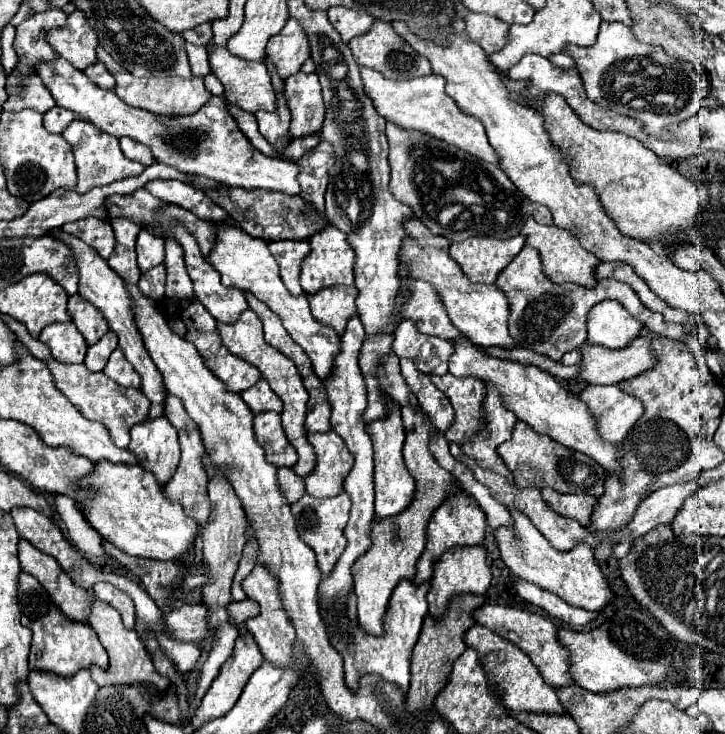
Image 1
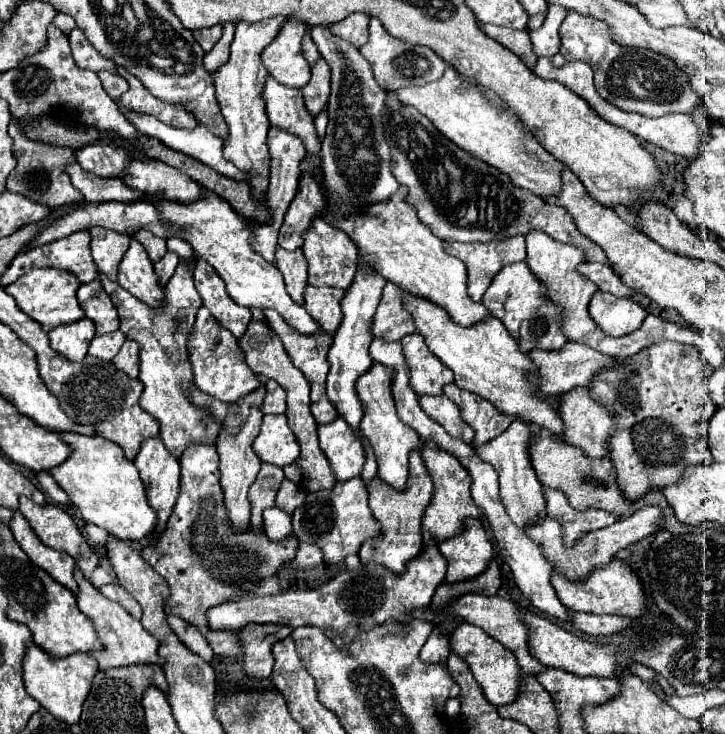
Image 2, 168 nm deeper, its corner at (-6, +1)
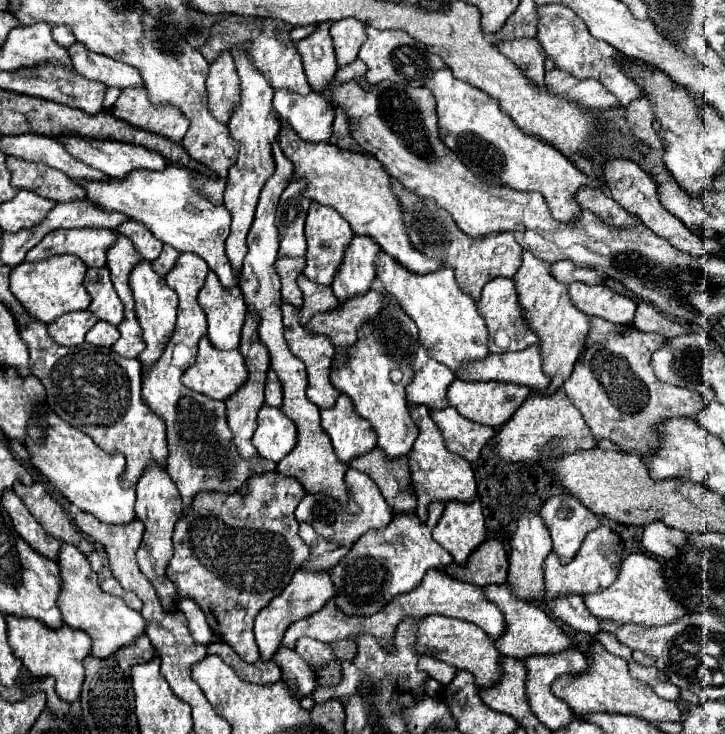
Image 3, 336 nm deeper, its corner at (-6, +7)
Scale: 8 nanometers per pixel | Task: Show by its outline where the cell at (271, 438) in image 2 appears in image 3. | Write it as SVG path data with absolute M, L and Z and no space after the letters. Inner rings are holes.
M264 404L252 444L262 458L280 462L296 446L296 426L280 408Z

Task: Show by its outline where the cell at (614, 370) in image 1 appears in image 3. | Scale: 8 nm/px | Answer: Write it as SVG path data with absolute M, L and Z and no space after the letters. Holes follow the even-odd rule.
M538 344L520 352L490 354L470 368L470 372L454 372L466 382L514 382L532 390L542 390L550 384L550 378L542 372L542 358Z

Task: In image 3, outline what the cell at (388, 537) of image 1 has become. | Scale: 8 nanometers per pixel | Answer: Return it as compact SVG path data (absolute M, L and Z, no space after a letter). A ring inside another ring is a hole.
M376 446L370 452L356 456L350 466L368 474L378 484L386 502L394 508L394 514L416 510L416 494L412 490L406 456L400 456L398 460L386 460Z

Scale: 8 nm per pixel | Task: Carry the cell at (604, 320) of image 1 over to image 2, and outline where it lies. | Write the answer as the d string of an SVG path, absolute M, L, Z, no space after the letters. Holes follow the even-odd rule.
M596 292L590 300L588 312L598 328L608 336L626 336L638 330L648 314L638 302L608 292Z

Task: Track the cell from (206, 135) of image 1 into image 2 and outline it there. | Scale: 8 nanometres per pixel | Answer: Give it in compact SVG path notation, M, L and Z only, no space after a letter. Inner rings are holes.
M116 100L116 104L118 104L120 112L122 112L122 114L130 120L130 124L132 124L132 126L134 126L134 128L142 134L142 136L156 138L158 142L162 142L162 144L164 144L164 146L168 146L170 150L182 152L182 154L186 154L186 156L190 156L190 158L194 158L194 160L198 160L198 162L202 162L202 164L210 166L212 170L216 170L218 174L222 174L222 176L226 176L226 178L234 178L234 180L250 180L250 174L248 174L248 172L244 172L244 170L236 168L232 162L228 162L228 160L222 156L222 142L224 142L224 140L222 140L220 136L212 134L212 130L210 130L210 128L200 126L200 124L196 124L196 128L192 128L192 130L174 128L174 126L168 126L168 124L164 124L164 122L156 120L154 116L140 114L140 112L134 112L134 110L124 110L124 106L120 106L120 100Z

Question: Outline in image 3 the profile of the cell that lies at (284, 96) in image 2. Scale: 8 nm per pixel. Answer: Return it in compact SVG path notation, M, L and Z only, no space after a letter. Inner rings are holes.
M276 90L274 92L274 110L280 120L286 120L300 138L308 142L326 142L330 140L330 124L334 122L334 108L324 100L322 94L310 92L308 96L300 96L288 90Z

